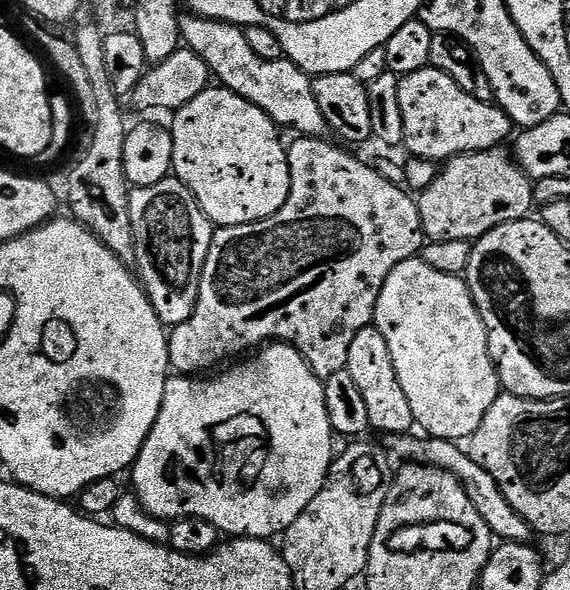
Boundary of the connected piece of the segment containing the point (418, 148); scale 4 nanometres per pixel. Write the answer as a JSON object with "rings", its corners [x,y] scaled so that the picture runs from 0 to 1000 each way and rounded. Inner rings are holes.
{"rings":[[[749,110],[733,122],[719,122],[702,132],[698,149],[698,178],[705,181],[705,217],[709,219],[711,256],[718,254],[723,268],[746,268],[751,275],[777,276],[805,261],[837,261],[840,254],[868,254],[896,236],[902,215],[891,202],[891,192],[863,173],[847,173],[825,163],[782,122],[768,122],[758,110]]]}

